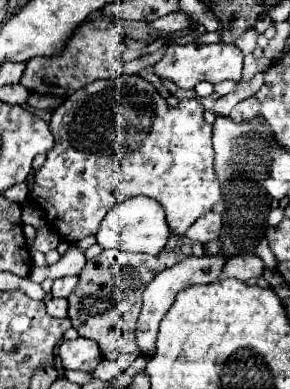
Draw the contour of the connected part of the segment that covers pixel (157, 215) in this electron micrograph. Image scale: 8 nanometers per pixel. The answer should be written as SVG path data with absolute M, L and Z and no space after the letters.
M135 197L135 199L125 199L123 203L117 203L101 221L99 231L97 231L97 243L103 249L117 249L117 251L129 251L129 253L147 253L147 255L157 255L171 231L165 223L163 209L159 209L159 203L147 197Z

